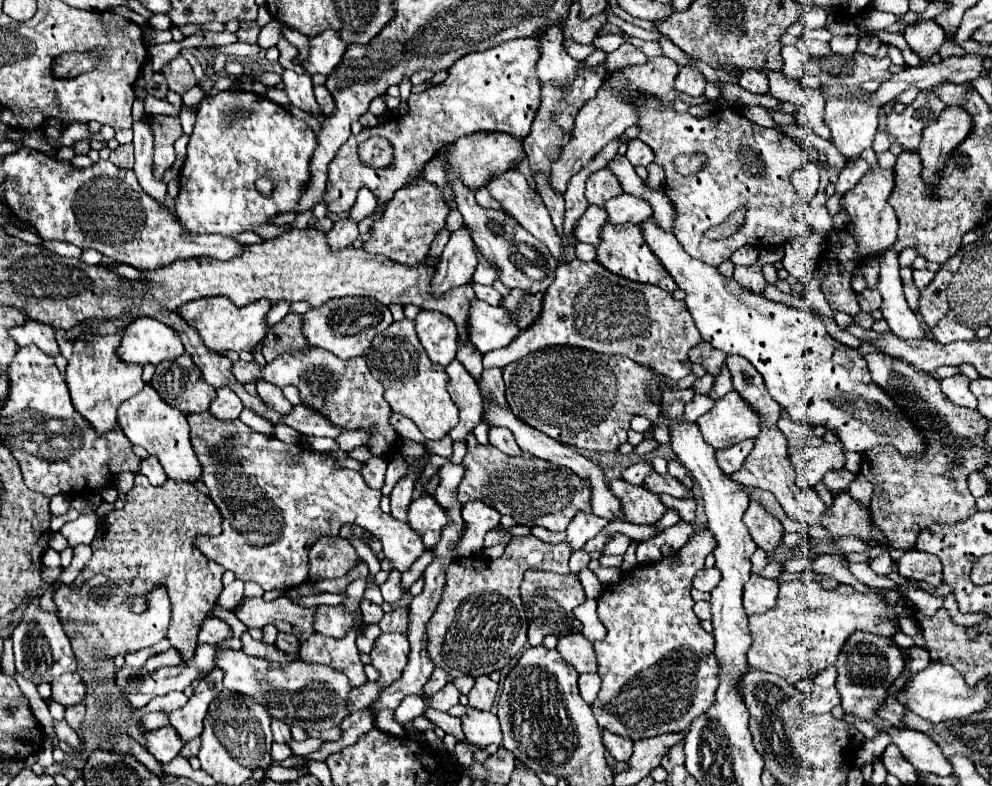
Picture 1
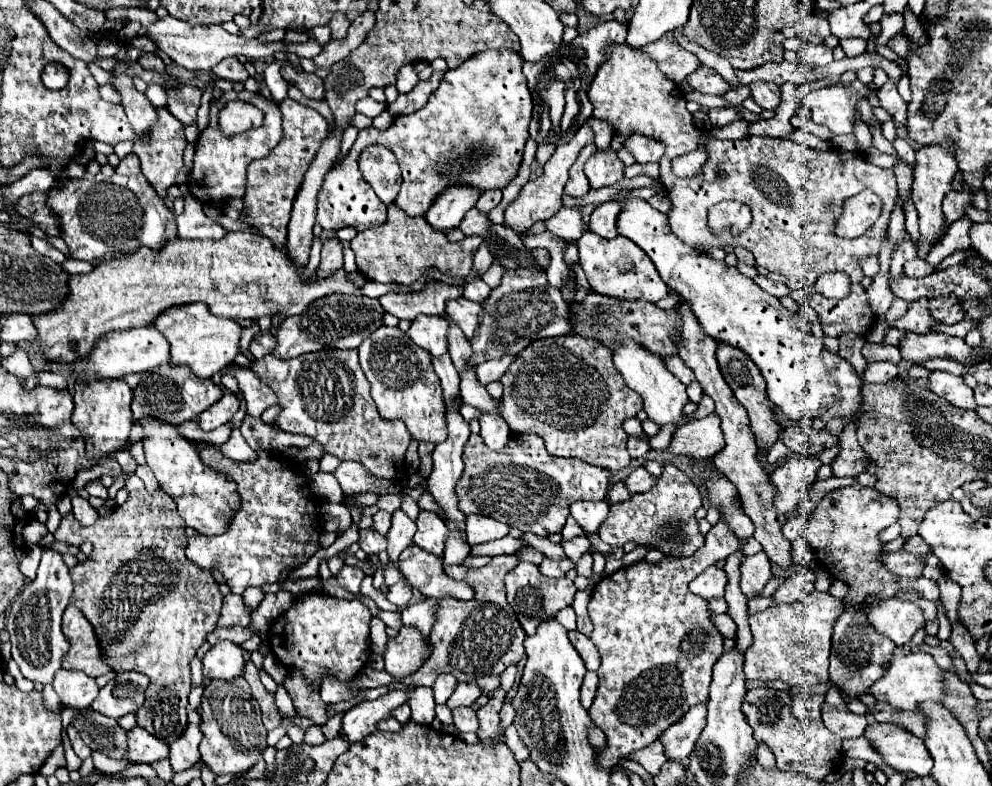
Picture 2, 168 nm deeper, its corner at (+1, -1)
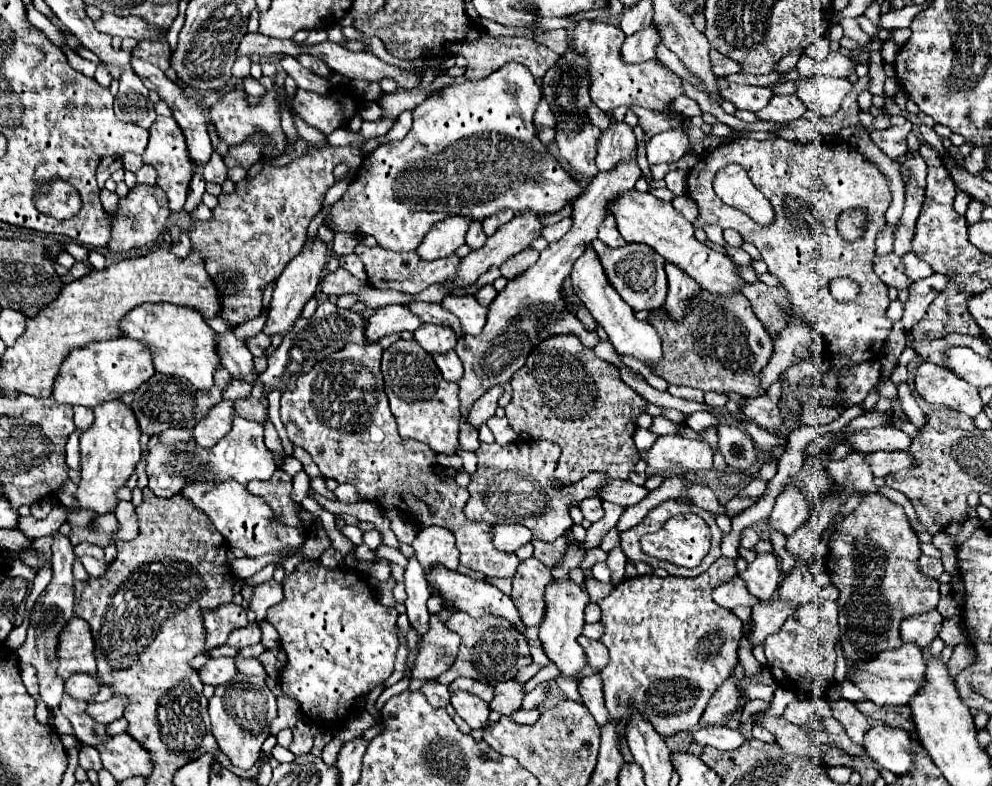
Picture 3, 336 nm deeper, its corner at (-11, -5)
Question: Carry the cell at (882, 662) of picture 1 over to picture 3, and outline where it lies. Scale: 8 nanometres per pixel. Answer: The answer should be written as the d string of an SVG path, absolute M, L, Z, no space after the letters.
M881 493L867 495L863 503L841 521L841 525L831 533L831 551L827 557L831 563L827 565L831 581L841 591L837 605L843 655L847 663L859 663L859 659L871 659L871 655L877 655L883 649L901 647L903 645L899 637L901 621L911 617L913 613L925 613L937 607L939 581L925 577L917 567L917 561L921 557L917 533L911 529L911 523L903 507L895 505Z

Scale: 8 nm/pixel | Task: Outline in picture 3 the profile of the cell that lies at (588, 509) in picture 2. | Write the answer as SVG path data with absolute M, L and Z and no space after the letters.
M587 497L579 503L579 509L583 513L585 519L589 519L591 523L599 521L603 517L603 501L599 497Z

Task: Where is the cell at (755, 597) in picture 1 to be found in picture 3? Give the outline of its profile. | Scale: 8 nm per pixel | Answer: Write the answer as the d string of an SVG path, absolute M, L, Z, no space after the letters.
M761 553L747 565L747 571L741 573L743 581L751 595L761 601L769 601L769 597L777 591L781 583L781 569L777 557L773 553Z

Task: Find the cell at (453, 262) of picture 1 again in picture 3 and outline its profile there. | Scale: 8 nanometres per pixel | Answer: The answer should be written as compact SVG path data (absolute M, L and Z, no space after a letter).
M387 305L381 307L379 311L375 311L365 325L365 337L367 343L377 343L379 339L393 335L393 333L401 333L401 331L415 331L423 321L415 319L415 315L411 315L411 311L407 311L407 307L403 305Z

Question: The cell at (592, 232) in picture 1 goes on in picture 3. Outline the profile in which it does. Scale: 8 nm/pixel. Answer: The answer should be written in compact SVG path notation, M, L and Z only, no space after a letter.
M565 217L565 219L561 219L559 223L553 223L553 225L549 225L549 227L543 227L543 229L541 229L541 237L547 239L549 243L555 243L555 241L559 241L569 229L571 229L571 219Z

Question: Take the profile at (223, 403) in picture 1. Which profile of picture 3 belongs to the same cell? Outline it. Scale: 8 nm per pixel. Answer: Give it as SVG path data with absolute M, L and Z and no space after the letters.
M217 403L205 419L201 419L195 429L193 437L201 447L213 447L217 441L221 441L227 431L231 429L231 415L233 415L233 405L231 403Z

